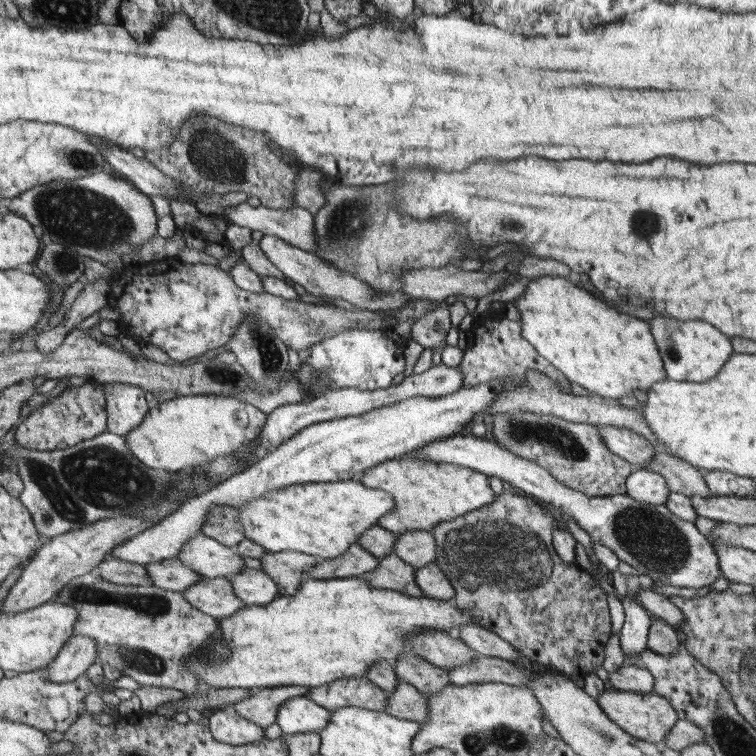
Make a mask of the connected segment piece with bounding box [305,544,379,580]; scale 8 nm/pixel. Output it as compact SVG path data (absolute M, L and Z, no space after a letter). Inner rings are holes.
M353 544L343 556L317 560L317 566L307 568L305 574L313 580L345 580L345 578L359 578L365 572L377 570L377 566L379 566L377 556Z

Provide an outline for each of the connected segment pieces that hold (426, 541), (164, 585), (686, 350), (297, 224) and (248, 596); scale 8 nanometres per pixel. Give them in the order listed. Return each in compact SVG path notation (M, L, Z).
M405 532L395 536L391 554L399 556L405 564L411 564L417 570L437 560L437 544L429 532Z
M167 558L163 562L143 564L147 568L147 574L153 582L153 588L169 590L169 592L185 592L187 588L193 588L193 584L199 584L203 580L203 574L197 574L193 568L183 564L179 558Z
M667 316L653 318L649 322L651 334L655 338L657 350L661 352L663 368L667 380L677 380L677 382L707 382L713 380L723 364L733 356L733 346L731 338L723 336L717 328L699 322L699 320L689 320L689 322L679 322L679 320L669 320Z
M241 202L237 206L231 206L231 208L225 208L225 212L221 216L227 216L229 224L237 224L237 226L243 226L243 228L249 228L251 232L253 230L259 230L263 236L273 236L273 238L281 238L289 244L293 244L297 250L303 250L307 254L315 254L317 250L317 244L315 244L315 224L313 224L313 214L305 208L263 208L263 206L249 206L247 202Z
M243 568L239 574L229 576L227 580L233 582L233 594L247 606L267 606L279 596L277 582L263 570Z

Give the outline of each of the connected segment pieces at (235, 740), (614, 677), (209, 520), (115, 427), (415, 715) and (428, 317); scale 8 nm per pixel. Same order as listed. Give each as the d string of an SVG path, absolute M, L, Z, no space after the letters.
M221 708L219 712L213 712L209 716L209 734L213 740L229 746L245 746L245 744L257 744L263 740L261 726L253 724L251 720L239 716L239 714L225 714Z
M623 664L617 672L607 672L607 674L609 674L609 682L611 682L613 690L637 692L637 694L643 694L643 692L651 694L653 692L655 678L645 668L637 668L633 664L629 664L629 666Z
M217 506L211 512L207 512L205 522L201 526L201 534L207 538L213 538L215 542L221 542L223 546L237 546L243 538L243 530L237 524L237 508L223 508Z
M105 382L107 432L125 436L149 414L149 398L143 388L121 382Z
M399 682L395 692L387 692L387 706L383 712L401 720L425 722L429 720L429 700L415 686Z
M457 296L441 300L439 308L435 308L433 312L429 312L421 320L417 320L411 326L409 340L421 344L423 348L435 348L435 346L443 348L447 330L451 328L451 324L449 324L449 306L451 306L453 300L457 300Z

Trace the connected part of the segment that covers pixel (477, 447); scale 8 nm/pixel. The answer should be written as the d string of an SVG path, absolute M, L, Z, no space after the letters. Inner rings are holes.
M455 434L451 438L435 440L425 444L423 448L413 450L409 458L425 458L425 462L429 464L451 464L459 468L469 468L483 476L495 476L501 482L509 482L513 488L519 488L523 494L531 496L535 502L543 506L553 506L555 510L559 508L561 512L565 512L565 516L569 516L575 522L575 526L587 532L591 542L597 542L609 548L611 552L617 554L621 562L629 564L639 574L651 576L653 582L659 580L663 586L697 590L703 586L711 586L715 578L721 576L717 566L717 554L711 542L707 542L707 538L697 532L695 524L679 520L665 506L639 504L629 496L589 498L581 492L575 492L563 486L537 464L507 452L497 442Z

